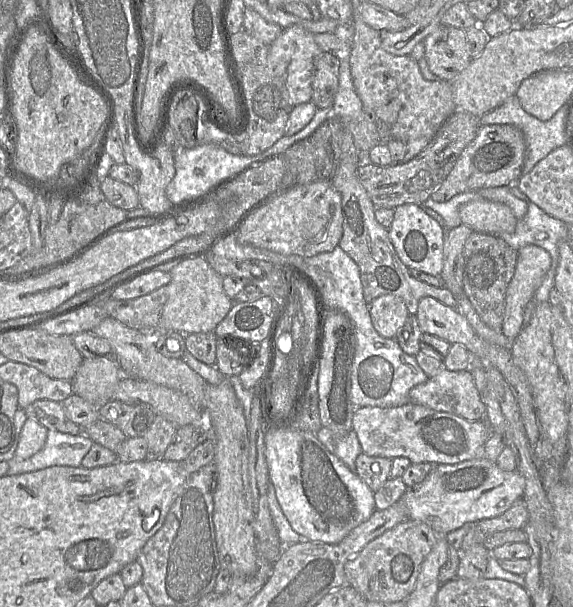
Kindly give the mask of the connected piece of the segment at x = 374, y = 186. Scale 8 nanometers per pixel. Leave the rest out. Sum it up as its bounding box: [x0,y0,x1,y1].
[357,110,481,209]

